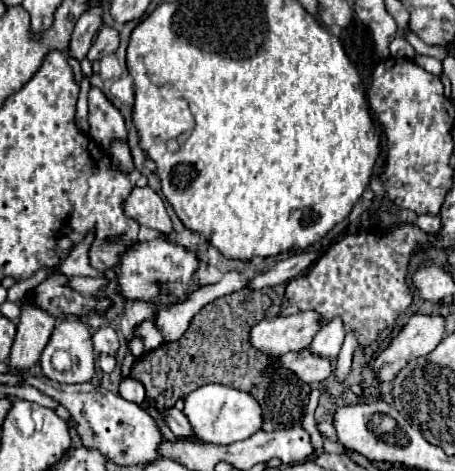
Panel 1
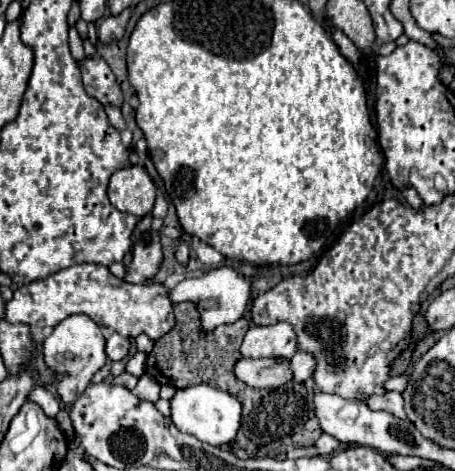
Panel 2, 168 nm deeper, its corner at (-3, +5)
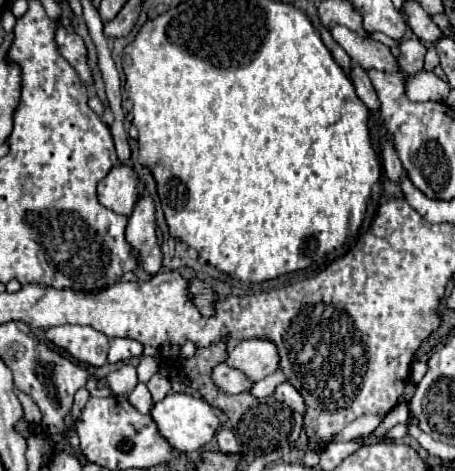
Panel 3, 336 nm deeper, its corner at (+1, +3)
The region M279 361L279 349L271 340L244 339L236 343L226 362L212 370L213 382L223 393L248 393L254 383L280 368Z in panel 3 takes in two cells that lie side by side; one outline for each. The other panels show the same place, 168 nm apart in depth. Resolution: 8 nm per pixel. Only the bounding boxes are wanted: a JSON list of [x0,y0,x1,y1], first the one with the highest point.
[[227,338,279,383],[212,362,254,394]]

